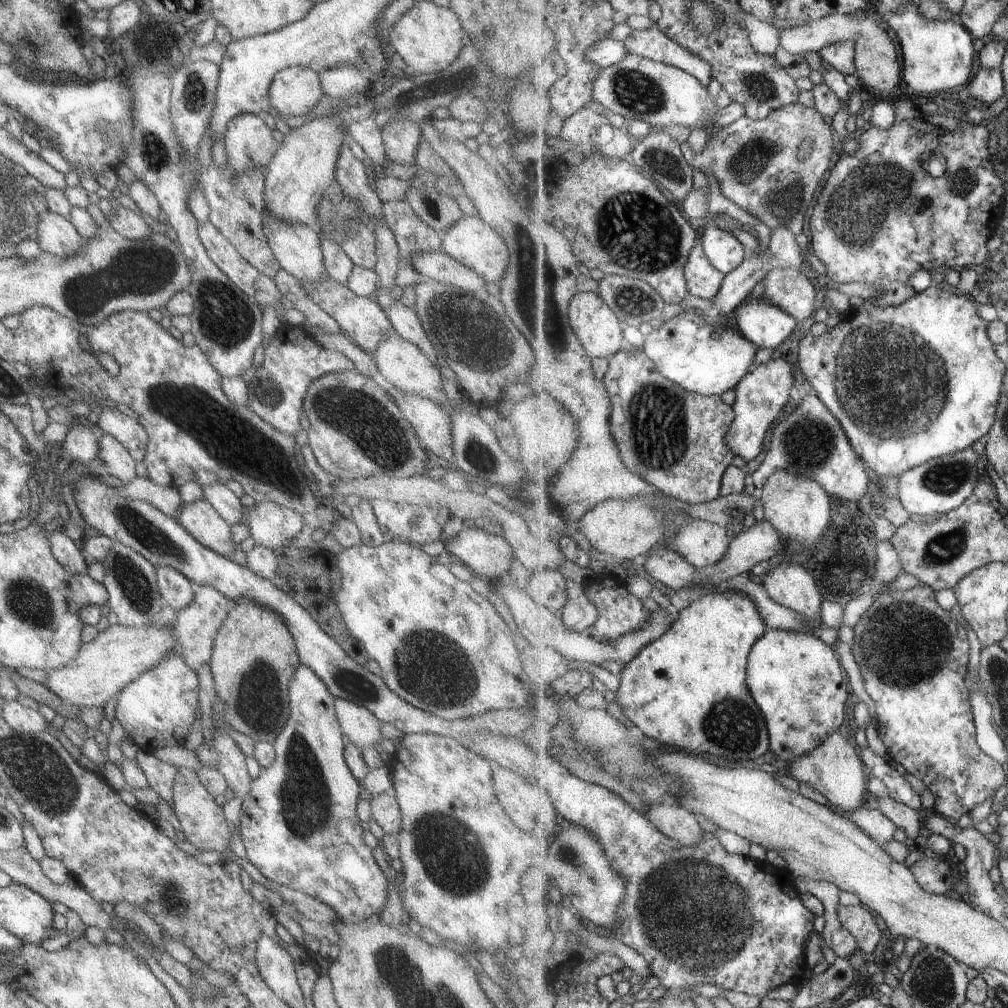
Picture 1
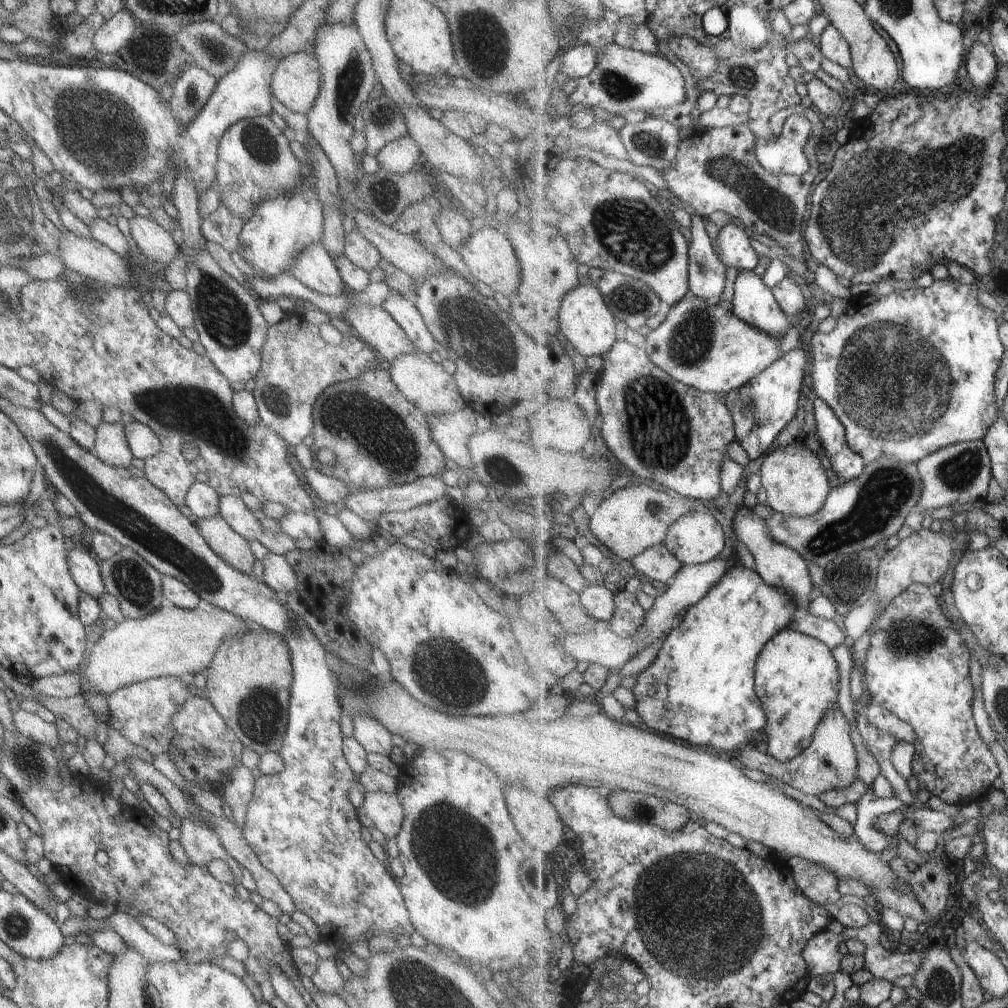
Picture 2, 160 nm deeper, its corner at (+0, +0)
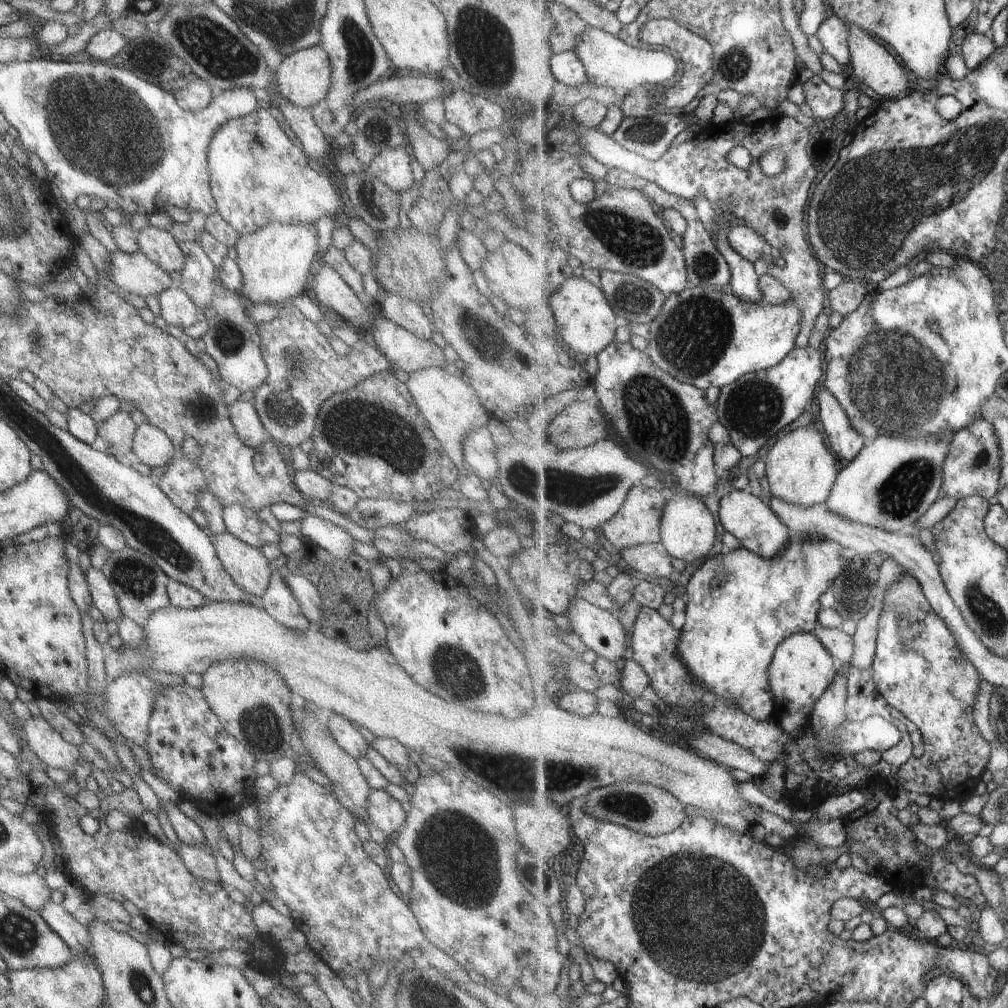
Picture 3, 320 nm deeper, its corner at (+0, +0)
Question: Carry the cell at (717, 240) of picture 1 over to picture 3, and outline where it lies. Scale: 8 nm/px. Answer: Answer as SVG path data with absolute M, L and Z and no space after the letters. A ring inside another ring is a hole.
M745 224L733 225L728 232L728 237L730 238L730 243L733 245L733 248L752 263L755 262L755 260L759 260L761 254L767 254L769 248L771 248L771 244L764 234L761 234L758 230Z

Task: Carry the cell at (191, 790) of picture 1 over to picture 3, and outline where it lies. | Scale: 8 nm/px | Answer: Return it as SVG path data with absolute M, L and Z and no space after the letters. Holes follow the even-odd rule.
M181 842L178 848L177 854L181 862L194 877L210 883L221 884L215 868L214 856L209 850L184 845Z

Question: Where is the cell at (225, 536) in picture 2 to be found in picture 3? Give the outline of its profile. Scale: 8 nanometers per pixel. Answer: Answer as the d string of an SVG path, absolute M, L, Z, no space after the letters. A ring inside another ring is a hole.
M227 531L209 534L209 537L227 576L253 600L259 599L270 579L269 563L261 551L241 542Z

